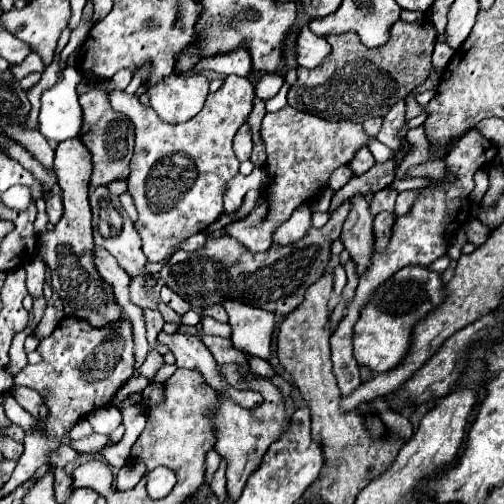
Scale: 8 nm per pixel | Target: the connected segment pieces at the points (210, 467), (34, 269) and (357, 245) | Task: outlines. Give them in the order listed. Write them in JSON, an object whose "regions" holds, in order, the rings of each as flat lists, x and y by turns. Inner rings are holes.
{"regions":[[[211,450,207,452,207,472,205,472,205,484,211,482,213,478,213,472,219,468,219,462,221,462,221,456,217,450]],[[39,256,31,258,31,260,25,264,25,270,27,270,27,290,29,290,29,294,31,294,33,298,43,294,45,268,47,268,47,266,43,264,43,260,39,260]],[[357,194,349,198,351,212,343,224,341,240,357,264,357,274,363,274,371,264,373,254,373,216,367,200]]]}

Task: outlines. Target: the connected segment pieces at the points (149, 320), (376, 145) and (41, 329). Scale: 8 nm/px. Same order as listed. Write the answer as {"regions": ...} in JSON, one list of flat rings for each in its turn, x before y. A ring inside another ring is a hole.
{"regions":[[[143,310,143,316,145,316,145,328,146,328,146,338,149,344,149,351,151,351,156,346,157,334,159,330,163,328,163,318,157,310]],[[376,139,369,141,366,146,373,154,376,162,383,163,394,158,395,152]],[[47,306,45,314,43,314,41,322,39,322,39,326,35,328,35,336,39,340,43,340,45,336,49,336,55,330,55,326,59,324,61,318,63,318,63,308,61,306]]]}

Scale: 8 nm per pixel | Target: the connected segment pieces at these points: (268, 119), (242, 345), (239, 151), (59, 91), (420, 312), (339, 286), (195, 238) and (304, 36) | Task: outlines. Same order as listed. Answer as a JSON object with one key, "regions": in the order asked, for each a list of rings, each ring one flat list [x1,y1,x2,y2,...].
{"regions":[[[285,106,275,114,265,114,261,138,267,150,267,184,261,190,255,208,243,220,225,226,229,236,237,238,253,252,267,250,271,246,271,234,291,218,291,212,295,212,299,204,313,204,315,198,319,198,327,188,331,172,343,164,349,164,353,154,369,140,361,124,351,120,327,122,291,106]],[[223,300,223,308,227,310,229,324,233,328,233,346,243,354,267,360,271,354,271,336,275,328,273,312,253,308,241,300]],[[245,124,243,128,237,130,235,140,233,140,233,152,235,152,237,160,239,160,239,162,249,160,249,156,251,156,251,148,253,148,251,132,249,132,249,128,247,128,247,124]],[[67,66,63,70,63,78,41,94,39,132,47,140,63,142,79,136,83,110,77,102,77,86,81,80,83,76,73,66]],[[407,266,395,272,395,276,391,276,391,280,387,280,387,284,383,284,383,288,375,292,375,296,371,296,363,312,359,312,359,320,355,322,353,332,353,352,357,364,369,368,371,372,387,372,395,368,407,354,413,326,429,310,439,306,441,300,443,282,437,272,421,266]],[[339,264,339,266,333,268,333,290,335,290,335,294,341,294,345,284,347,284,347,276,343,272,343,266]],[[199,232,184,240,176,250,181,249,187,252,194,252,195,250,201,248,206,240,206,234,204,232]],[[307,24,299,30,295,46,297,46,297,64,303,68,317,68,323,62,323,58,331,52,327,40,315,36]]]}

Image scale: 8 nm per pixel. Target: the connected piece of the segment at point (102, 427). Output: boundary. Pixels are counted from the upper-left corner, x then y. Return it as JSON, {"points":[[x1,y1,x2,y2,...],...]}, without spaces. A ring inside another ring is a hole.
{"points":[[111,406,91,412,91,416,87,416,87,420,93,426,95,433,110,435,122,423,123,417,116,407]]}

